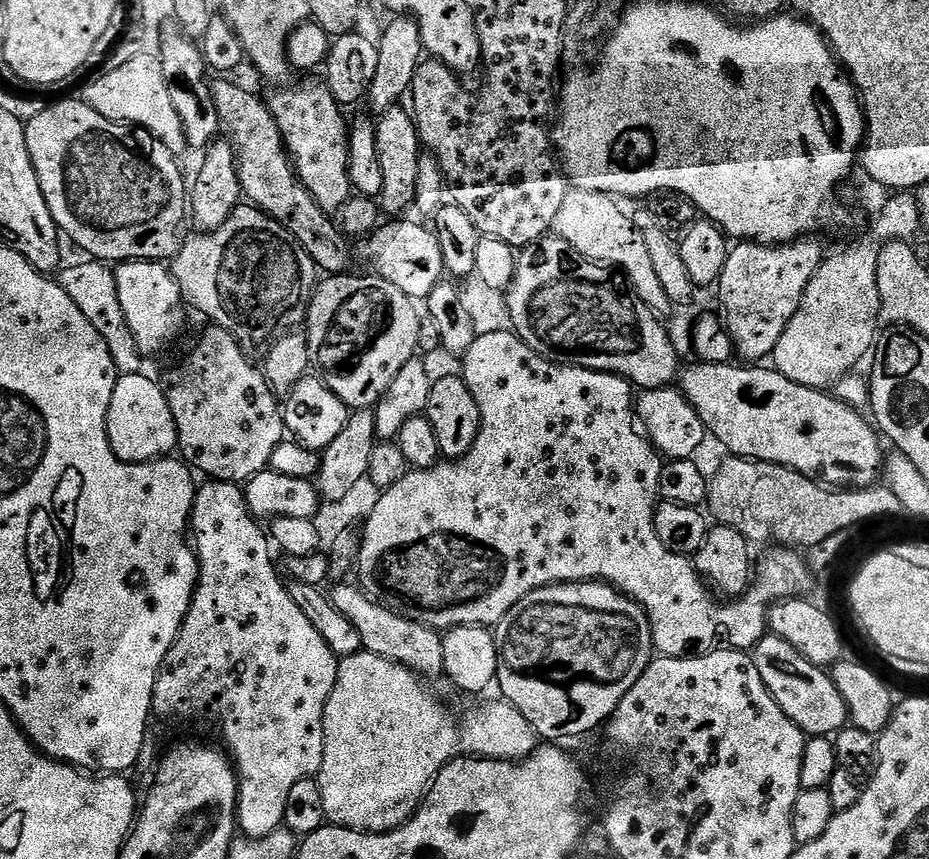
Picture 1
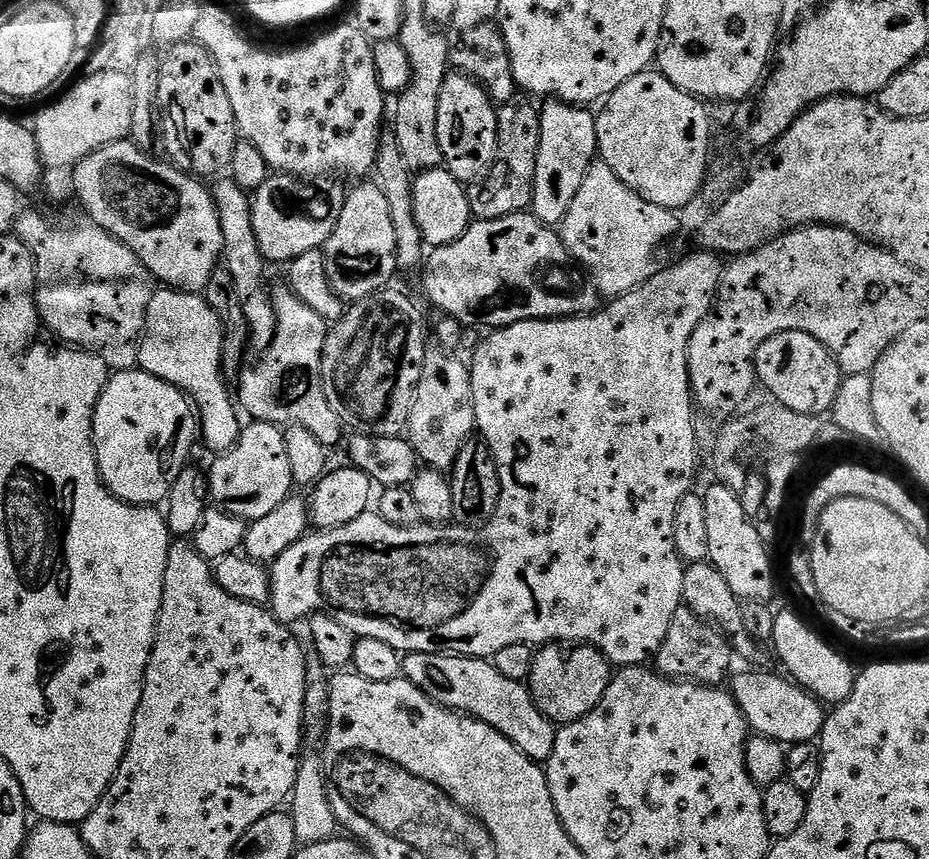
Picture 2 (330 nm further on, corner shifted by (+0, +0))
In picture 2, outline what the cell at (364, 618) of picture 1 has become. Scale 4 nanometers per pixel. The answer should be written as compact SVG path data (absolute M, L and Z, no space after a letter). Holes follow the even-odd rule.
M410 652L403 657L402 676L444 708L451 708L486 722L491 728L498 730L498 734L514 742L514 746L518 746L518 750L522 750L526 758L547 762L550 754L554 754L557 725L546 718L542 710L538 710L527 683L505 678L487 659L449 656L442 652Z

